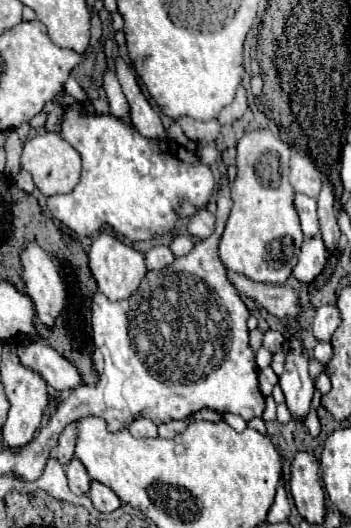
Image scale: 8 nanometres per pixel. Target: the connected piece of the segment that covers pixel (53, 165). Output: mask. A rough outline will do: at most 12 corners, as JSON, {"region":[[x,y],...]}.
{"region":[[60,134],[26,140],[22,168],[44,196],[70,194],[82,160]]}

